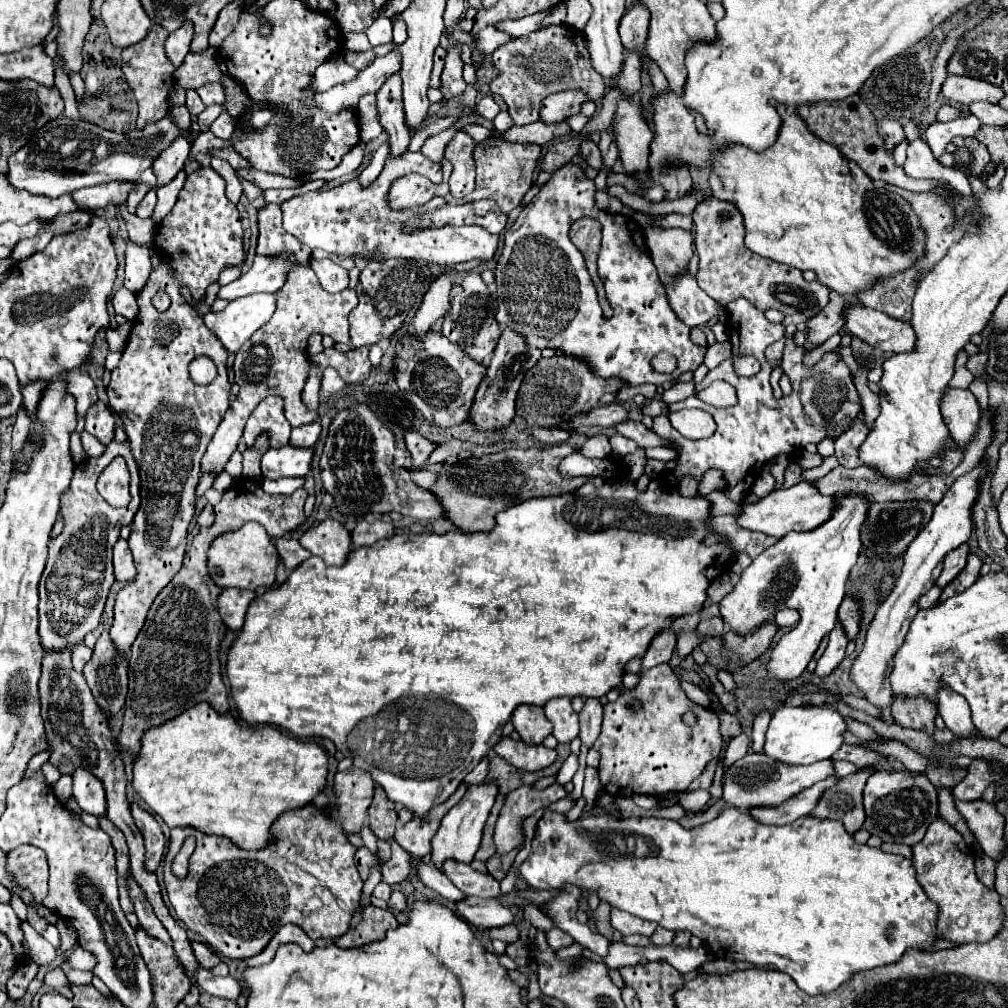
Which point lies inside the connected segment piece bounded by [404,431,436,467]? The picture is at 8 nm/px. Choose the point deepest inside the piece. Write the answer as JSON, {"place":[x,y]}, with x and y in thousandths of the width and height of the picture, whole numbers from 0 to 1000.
{"place":[416,443]}

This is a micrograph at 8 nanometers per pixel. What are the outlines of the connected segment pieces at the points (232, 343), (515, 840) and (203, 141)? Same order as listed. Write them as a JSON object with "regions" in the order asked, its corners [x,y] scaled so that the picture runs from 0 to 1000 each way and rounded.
{"regions":[[[[252,291],[232,297],[216,311],[204,311],[202,320],[228,350],[234,350],[262,320],[268,318],[272,307],[274,295],[270,291]]],[[[554,777],[546,779],[540,785],[532,785],[528,781],[516,781],[516,785],[508,785],[492,816],[492,826],[490,826],[490,836],[494,840],[492,846],[500,848],[506,842],[514,840],[518,836],[518,826],[516,826],[518,814],[526,811],[530,805],[544,801],[546,797],[560,791],[562,791],[562,785]]],[[[202,130],[202,132],[198,132],[196,136],[194,136],[194,140],[192,140],[192,144],[190,144],[190,158],[194,156],[194,152],[196,150],[200,150],[200,152],[208,152],[208,148],[212,148],[212,146],[224,146],[224,144],[230,144],[230,138],[226,138],[226,140],[218,140],[218,138],[214,138],[212,134],[210,134],[210,130]]]]}

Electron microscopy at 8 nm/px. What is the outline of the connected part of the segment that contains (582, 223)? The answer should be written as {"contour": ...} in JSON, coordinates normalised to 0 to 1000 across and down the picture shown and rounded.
{"contour":[[[575,217],[567,223],[567,229],[565,229],[565,237],[567,241],[575,247],[575,251],[579,253],[581,257],[581,263],[583,269],[585,269],[585,275],[589,279],[589,285],[591,285],[591,291],[593,291],[593,297],[595,297],[595,305],[599,309],[599,314],[603,316],[607,313],[607,307],[601,299],[601,293],[599,293],[599,283],[591,271],[591,257],[593,257],[593,251],[595,251],[595,237],[597,237],[597,225],[593,219],[589,217]]]}

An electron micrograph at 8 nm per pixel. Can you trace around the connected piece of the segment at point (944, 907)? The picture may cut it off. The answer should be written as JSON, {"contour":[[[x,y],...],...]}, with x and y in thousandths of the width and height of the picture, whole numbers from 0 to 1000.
{"contour":[[[929,813],[921,820],[919,830],[905,840],[905,856],[911,866],[911,876],[917,880],[921,892],[931,898],[931,928],[948,936],[980,934],[994,920],[996,906],[992,904],[992,890],[986,882],[976,880],[966,866],[966,850],[950,824],[944,824],[940,816]]]}

